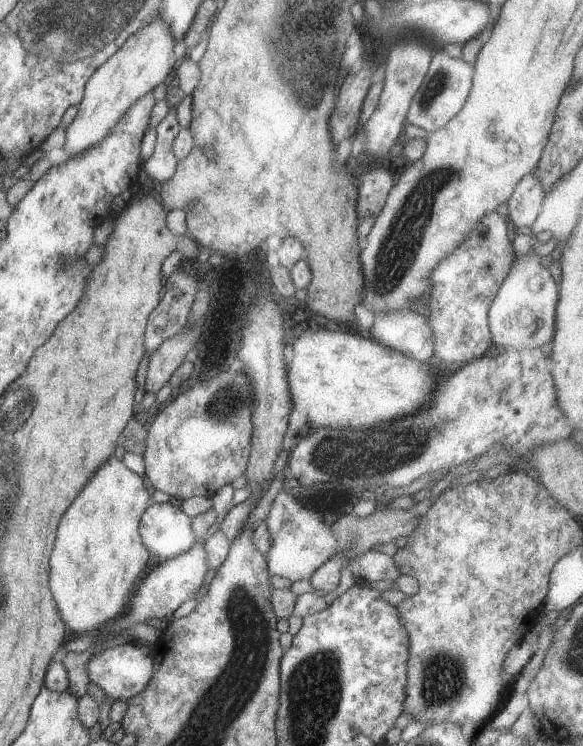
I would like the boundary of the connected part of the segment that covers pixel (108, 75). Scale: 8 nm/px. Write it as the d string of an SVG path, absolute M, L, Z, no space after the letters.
M160 12L150 24L128 36L126 42L87 80L76 118L65 130L65 154L72 159L99 146L134 102L153 91L158 84L171 79L168 74L187 53L187 48L174 40Z

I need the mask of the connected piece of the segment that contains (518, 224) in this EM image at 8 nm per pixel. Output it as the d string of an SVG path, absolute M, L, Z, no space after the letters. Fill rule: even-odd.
M537 170L526 174L517 185L514 193L506 202L507 219L513 231L519 228L531 228L541 212L545 189L537 176Z

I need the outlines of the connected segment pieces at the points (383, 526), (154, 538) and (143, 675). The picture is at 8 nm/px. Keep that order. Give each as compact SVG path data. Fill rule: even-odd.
M377 509L374 514L360 518L353 513L344 514L331 525L331 532L337 541L335 554L345 553L346 557L354 560L368 553L374 546L392 543L399 537L408 537L417 528L417 520L411 510Z
M154 502L142 514L139 534L149 554L154 554L160 562L180 557L196 546L191 518L186 516L181 508L174 507L170 503L158 504Z
M133 641L102 650L100 654L91 654L88 664L90 680L102 688L108 699L126 703L132 696L146 690L154 676L152 649L153 645L151 644L143 646Z

